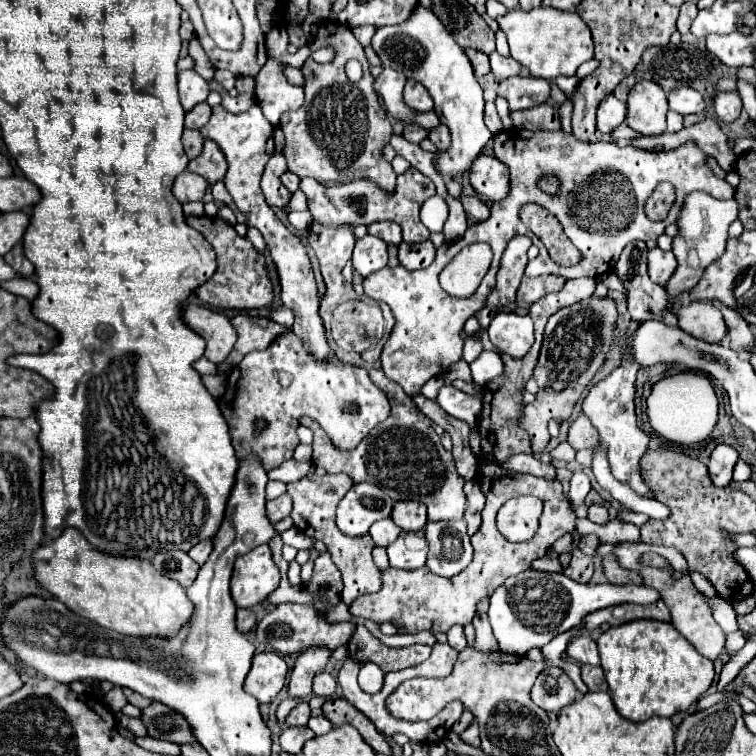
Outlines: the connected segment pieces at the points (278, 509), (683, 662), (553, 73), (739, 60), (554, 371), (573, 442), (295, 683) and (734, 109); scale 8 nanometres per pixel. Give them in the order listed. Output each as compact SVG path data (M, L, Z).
M282 494L282 496L274 498L274 500L270 500L266 504L266 512L268 512L270 522L278 522L278 520L290 516L290 512L292 512L292 498L288 494Z
M632 620L612 626L598 638L598 650L614 706L632 722L644 722L652 716L672 718L676 712L688 710L714 680L714 664L702 658L702 654L666 622Z
M538 6L530 12L510 10L508 14L496 18L496 22L506 34L512 58L526 66L532 76L546 80L554 80L558 76L574 76L578 66L592 60L594 56L590 28L576 12L562 12Z
M710 34L706 38L706 48L728 66L752 66L754 60L754 42L742 38L742 34Z
M590 296L582 302L576 302L574 306L560 308L556 314L550 316L544 330L544 342L542 342L538 366L534 370L534 380L540 386L540 392L536 394L538 400L528 404L522 416L522 424L532 436L534 454L544 452L544 448L550 442L548 422L552 418L558 422L568 420L582 390L602 368L610 348L614 346L616 320L618 320L618 310L614 298L610 296L604 298Z
M581 412L571 424L568 432L568 443L576 450L593 447L598 440L598 432L588 417Z
M310 646L308 650L304 650L298 656L296 666L292 670L288 694L300 696L300 698L310 696L312 694L312 678L318 674L318 670L324 670L330 654L332 654L332 650L328 650L324 646Z
M718 92L718 96L714 98L714 108L722 122L732 124L742 112L742 100L736 92Z

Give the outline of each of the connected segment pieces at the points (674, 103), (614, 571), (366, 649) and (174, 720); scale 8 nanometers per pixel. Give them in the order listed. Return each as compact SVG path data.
M682 86L682 88L668 92L668 104L670 104L670 110L674 110L682 116L702 114L706 108L702 94L694 88L688 88L688 86Z
M604 558L604 574L610 584L638 584L638 586L644 584L638 572L624 570L616 558Z
M356 626L346 648L348 648L348 656L358 664L374 662L384 672L398 672L416 666L424 662L432 652L430 646L422 646L422 644L414 644L408 648L390 648L380 640L376 640L364 626Z
M152 702L148 708L142 710L142 722L150 738L176 744L196 742L196 738L190 734L190 728L186 726L186 720L180 714L174 714L168 706L162 706L160 702Z

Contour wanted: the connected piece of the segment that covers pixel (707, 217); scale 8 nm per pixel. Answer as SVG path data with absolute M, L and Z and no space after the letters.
M696 190L690 192L680 208L680 216L676 220L678 234L672 238L672 252L678 258L678 270L666 284L666 292L670 298L670 308L678 308L682 294L686 294L694 284L702 278L706 266L710 266L716 258L724 254L726 240L728 240L728 226L732 220L738 218L738 202L734 198L730 200L718 200L710 194Z

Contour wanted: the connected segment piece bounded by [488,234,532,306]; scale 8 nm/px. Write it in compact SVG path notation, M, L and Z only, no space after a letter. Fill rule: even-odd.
M518 234L508 242L506 252L501 258L498 282L496 282L496 288L488 296L488 304L506 306L506 304L516 302L516 292L524 276L524 268L528 264L526 252L530 246L532 246L532 240L524 234Z

